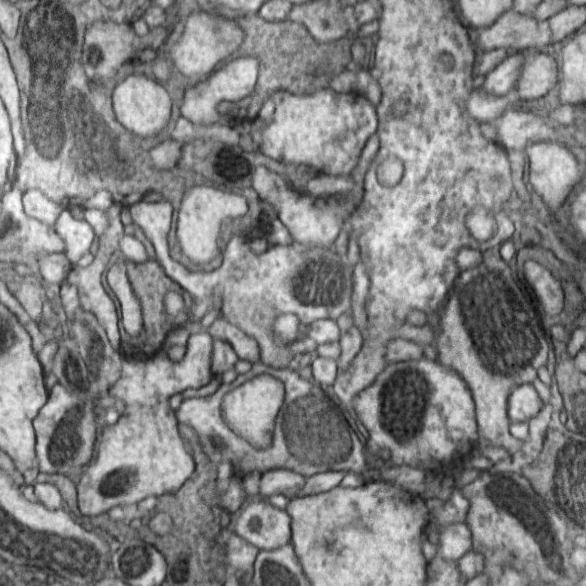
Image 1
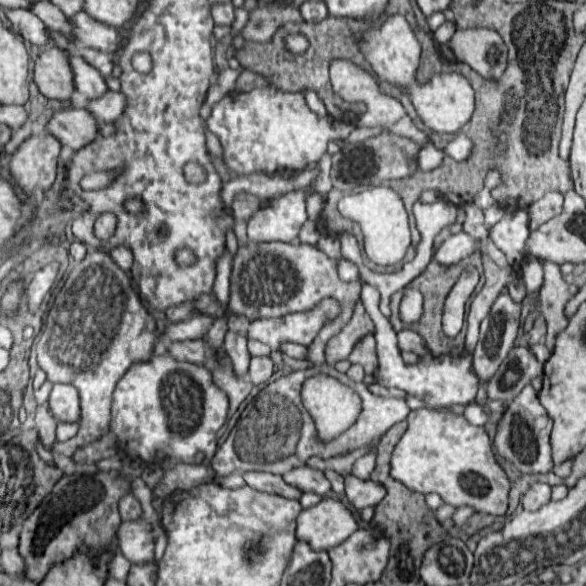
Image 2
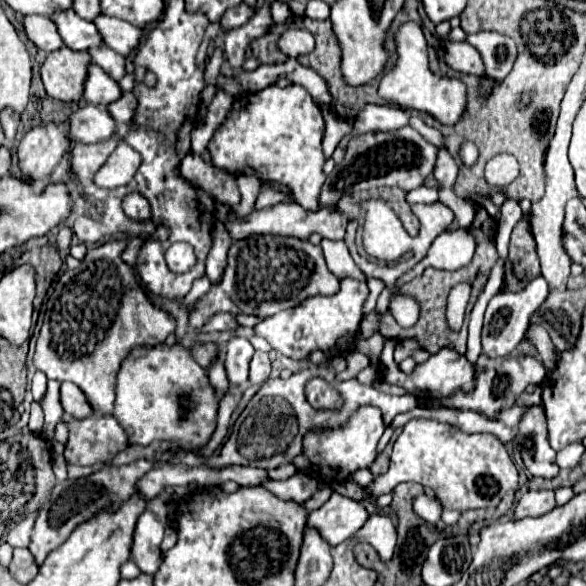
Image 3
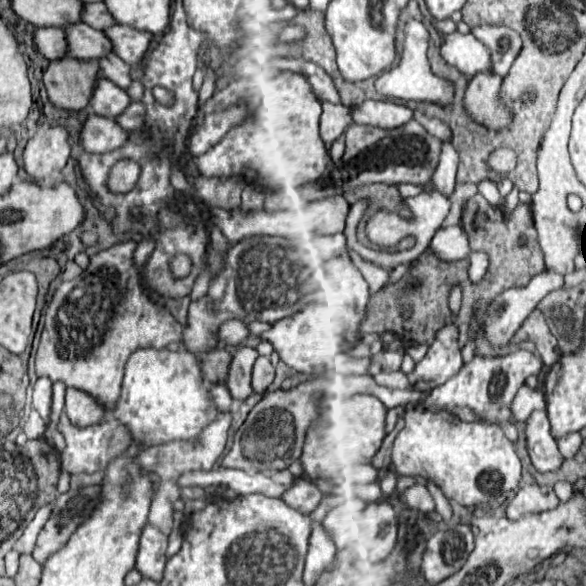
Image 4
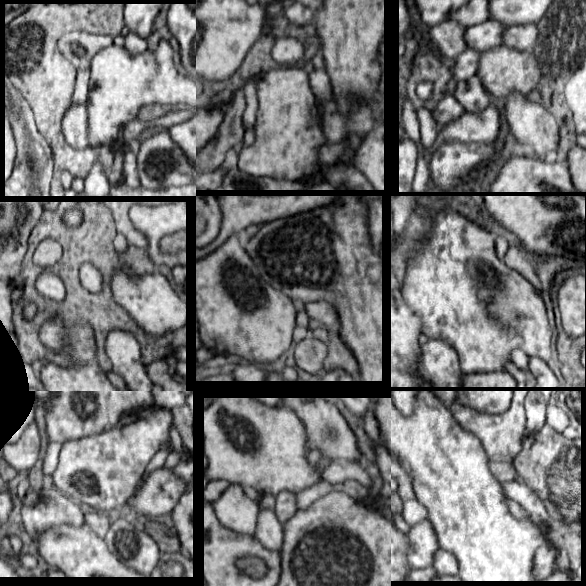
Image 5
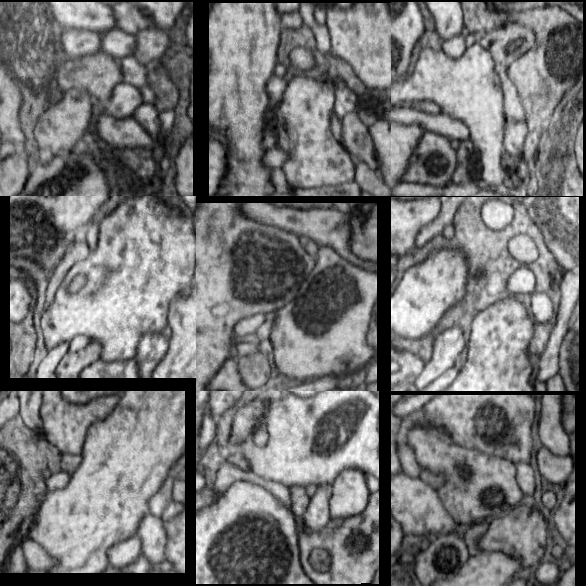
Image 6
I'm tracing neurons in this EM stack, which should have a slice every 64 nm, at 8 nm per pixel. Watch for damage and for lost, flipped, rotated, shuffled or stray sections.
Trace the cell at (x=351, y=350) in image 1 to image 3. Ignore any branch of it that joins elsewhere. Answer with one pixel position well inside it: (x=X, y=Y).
(x=240, y=353)

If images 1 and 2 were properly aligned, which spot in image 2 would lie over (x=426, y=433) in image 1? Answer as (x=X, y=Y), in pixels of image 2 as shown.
(x=159, y=433)

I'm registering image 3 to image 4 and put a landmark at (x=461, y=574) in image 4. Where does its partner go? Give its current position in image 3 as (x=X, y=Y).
(x=462, y=581)

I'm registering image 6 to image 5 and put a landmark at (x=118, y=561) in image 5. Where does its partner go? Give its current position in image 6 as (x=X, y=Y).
(x=453, y=575)

